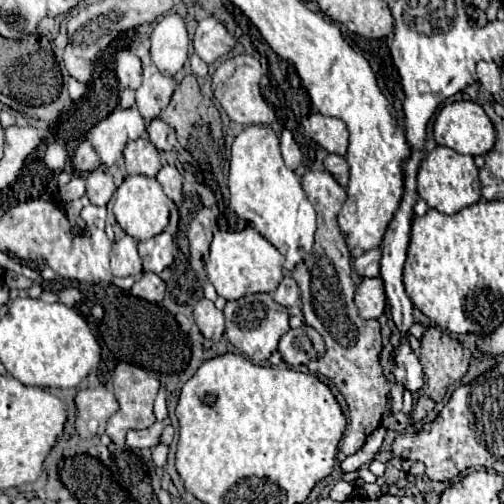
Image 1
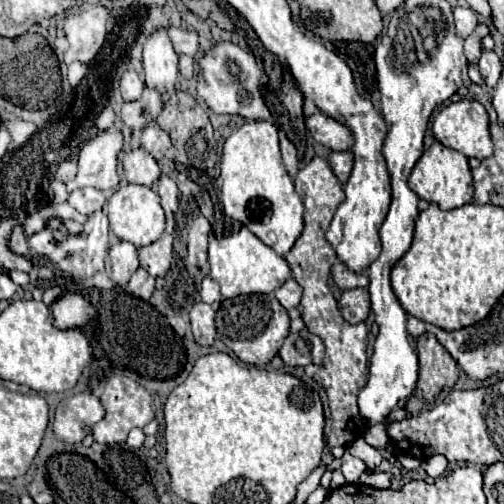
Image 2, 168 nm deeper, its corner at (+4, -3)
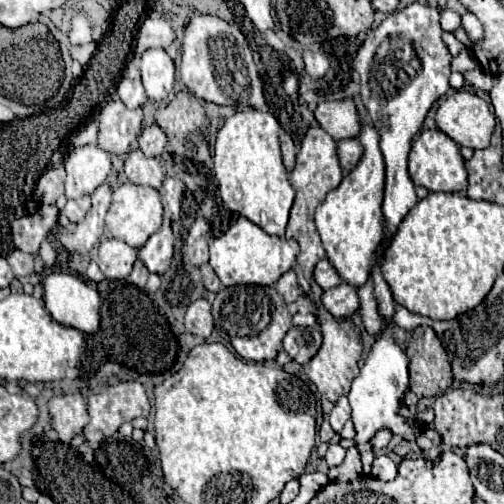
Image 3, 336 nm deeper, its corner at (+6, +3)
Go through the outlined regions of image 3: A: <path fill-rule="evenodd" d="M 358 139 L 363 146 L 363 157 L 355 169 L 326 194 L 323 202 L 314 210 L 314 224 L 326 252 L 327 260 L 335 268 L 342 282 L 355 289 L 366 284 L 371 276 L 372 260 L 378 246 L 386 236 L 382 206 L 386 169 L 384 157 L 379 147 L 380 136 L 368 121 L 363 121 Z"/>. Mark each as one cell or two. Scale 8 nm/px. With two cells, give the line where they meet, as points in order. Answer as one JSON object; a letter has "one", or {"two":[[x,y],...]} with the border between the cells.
{"A":"one"}

